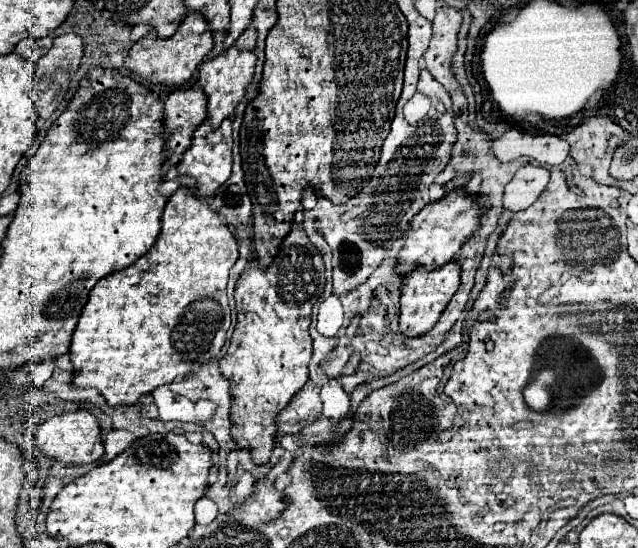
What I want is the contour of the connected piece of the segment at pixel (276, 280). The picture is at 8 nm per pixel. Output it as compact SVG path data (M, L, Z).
M293 224L293 230L283 240L277 258L267 270L261 270L257 260L251 260L237 282L237 324L227 354L219 360L219 368L235 384L231 388L231 436L239 448L251 452L255 464L269 462L271 450L275 448L275 418L309 380L307 364L313 348L309 322L313 304L323 294L323 286L323 258L299 224Z

